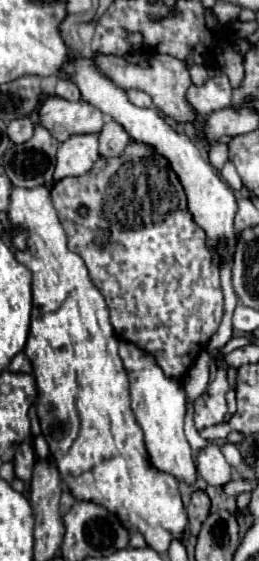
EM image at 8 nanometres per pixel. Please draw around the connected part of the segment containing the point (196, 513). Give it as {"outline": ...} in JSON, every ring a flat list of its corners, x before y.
{"outline":[[196,490,196,492,192,494,192,498,190,498,190,504,188,504,186,512,188,512,188,520,190,520,190,532,196,536,196,534,200,532,202,520,204,520,204,518,208,516,208,512,210,512,210,500,208,500,206,492]]}

